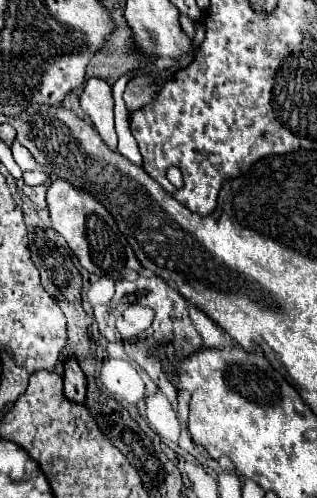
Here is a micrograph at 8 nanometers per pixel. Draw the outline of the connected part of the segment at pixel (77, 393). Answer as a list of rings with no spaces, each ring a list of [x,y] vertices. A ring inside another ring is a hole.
[[[76,359],[64,363],[64,393],[74,403],[84,403],[86,397],[86,377]]]

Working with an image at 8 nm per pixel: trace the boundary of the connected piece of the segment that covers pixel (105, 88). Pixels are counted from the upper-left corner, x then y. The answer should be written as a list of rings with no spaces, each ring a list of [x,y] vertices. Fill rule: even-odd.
[[[86,81],[80,105],[84,113],[92,119],[96,131],[104,139],[104,143],[116,151],[116,131],[114,131],[114,101],[112,101],[112,89],[106,81]]]

